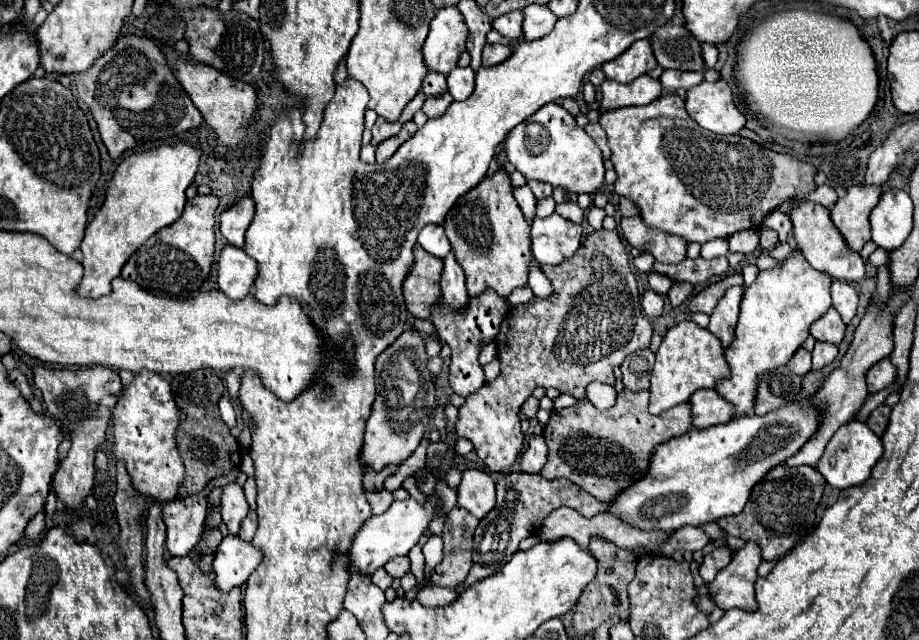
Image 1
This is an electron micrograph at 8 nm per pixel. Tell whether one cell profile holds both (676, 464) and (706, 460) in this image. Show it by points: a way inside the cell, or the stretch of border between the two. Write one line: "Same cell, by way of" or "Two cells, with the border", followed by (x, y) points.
Same cell, by way of (689, 456)

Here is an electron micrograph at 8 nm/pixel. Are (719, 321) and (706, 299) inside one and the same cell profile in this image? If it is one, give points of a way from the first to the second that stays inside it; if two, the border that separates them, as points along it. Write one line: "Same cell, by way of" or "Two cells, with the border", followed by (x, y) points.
Two cells, with the border (710, 315), (714, 312), (716, 305), (718, 305), (720, 299), (724, 297), (726, 291), (730, 289), (730, 287), (740, 286), (744, 284)

